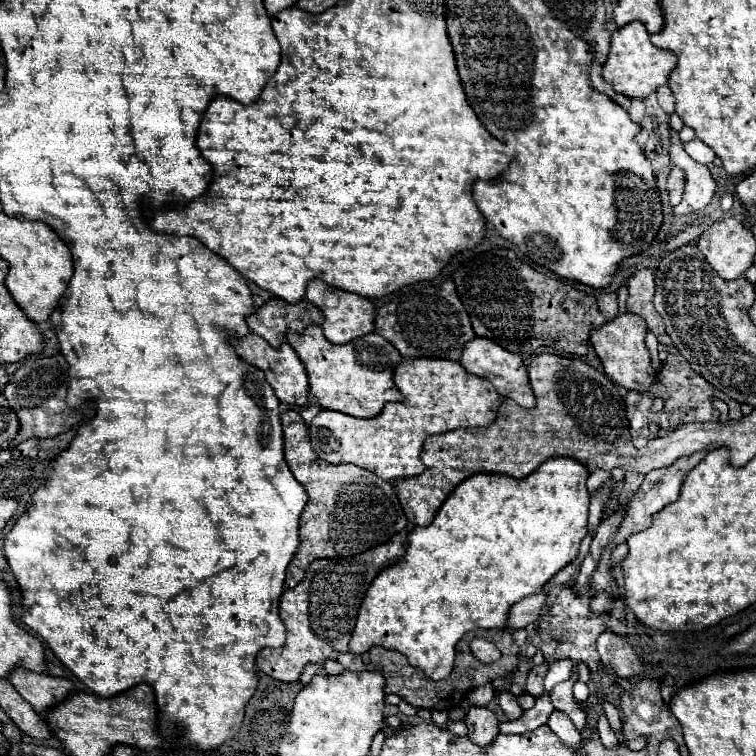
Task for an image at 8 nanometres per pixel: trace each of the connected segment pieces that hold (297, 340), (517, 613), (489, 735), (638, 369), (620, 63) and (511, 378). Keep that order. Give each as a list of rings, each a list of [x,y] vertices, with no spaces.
[[[309,326],[305,330],[305,334],[287,334],[287,342],[297,352],[299,360],[305,364],[311,396],[317,400],[317,404],[321,408],[345,412],[355,418],[375,418],[387,402],[403,402],[403,394],[397,388],[393,388],[395,386],[393,384],[393,370],[403,362],[403,356],[377,332],[365,334],[365,336],[357,338],[349,344],[343,344],[343,346],[335,346],[323,336],[321,326]]]
[[[545,590],[533,594],[529,598],[519,600],[509,612],[511,630],[519,630],[519,628],[525,628],[525,626],[533,624],[539,618],[539,614],[543,612],[545,604],[547,604],[547,592]]]
[[[477,706],[469,708],[465,724],[467,724],[467,736],[477,746],[489,746],[499,734],[497,716],[487,708],[477,708]]]
[[[619,314],[615,320],[607,322],[605,326],[597,328],[591,334],[591,344],[595,346],[597,356],[603,362],[603,368],[607,372],[607,376],[617,382],[619,386],[623,386],[625,390],[635,390],[639,394],[649,392],[653,380],[655,380],[655,370],[651,368],[651,360],[649,360],[649,350],[645,348],[645,320],[643,318],[635,318],[635,314]]]
[[[629,22],[627,26],[617,28],[611,34],[609,56],[603,64],[603,80],[609,82],[615,92],[627,98],[647,98],[669,80],[673,66],[677,66],[673,54],[669,54],[667,50],[657,50],[651,44],[649,32],[645,30],[645,26],[641,26],[641,22]]]
[[[475,338],[473,342],[465,344],[461,364],[467,372],[477,374],[481,378],[487,378],[501,396],[515,400],[523,408],[535,408],[537,402],[535,402],[533,390],[529,386],[527,370],[523,366],[523,360],[517,358],[517,354],[509,354],[507,350],[501,350],[501,346],[497,346],[495,342],[489,342],[489,338]]]

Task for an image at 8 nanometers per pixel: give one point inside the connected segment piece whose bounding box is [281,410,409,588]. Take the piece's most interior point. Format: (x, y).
(349, 511)

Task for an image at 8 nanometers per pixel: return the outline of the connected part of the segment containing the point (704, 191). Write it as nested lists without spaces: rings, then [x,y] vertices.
[[[677,132],[671,134],[671,152],[669,152],[669,156],[671,156],[671,162],[681,166],[687,174],[687,186],[685,186],[683,200],[681,200],[679,206],[673,208],[673,212],[679,214],[679,216],[685,216],[685,214],[703,210],[715,194],[715,180],[711,178],[707,166],[697,164],[695,160],[691,160],[691,156],[683,150],[683,144],[681,144]]]

